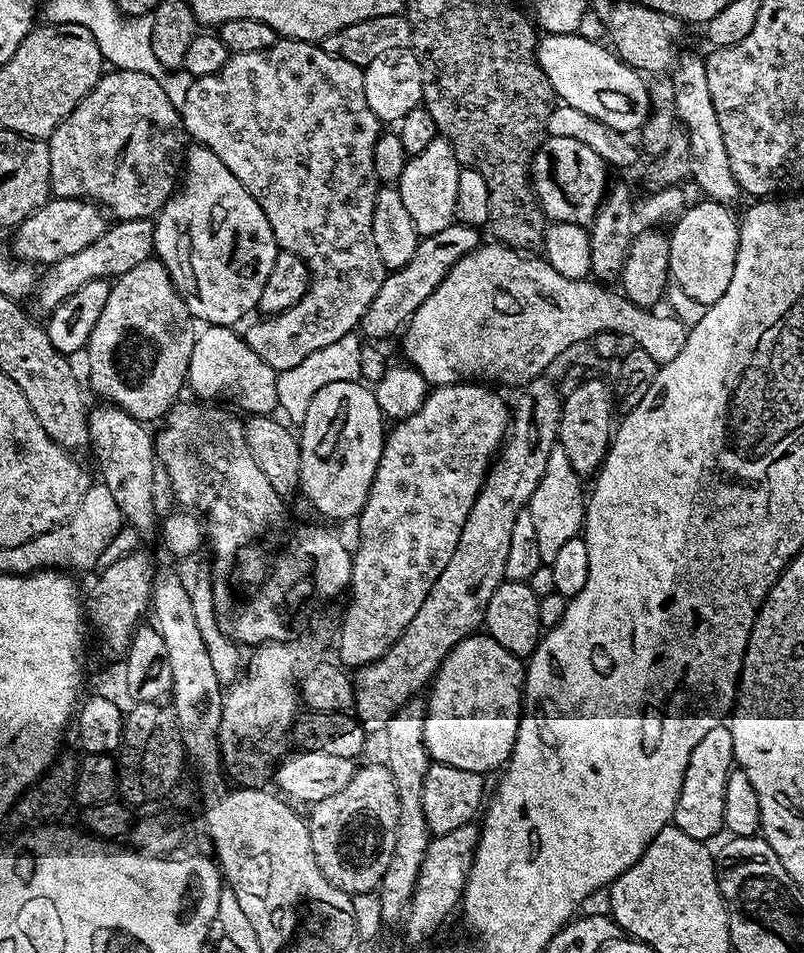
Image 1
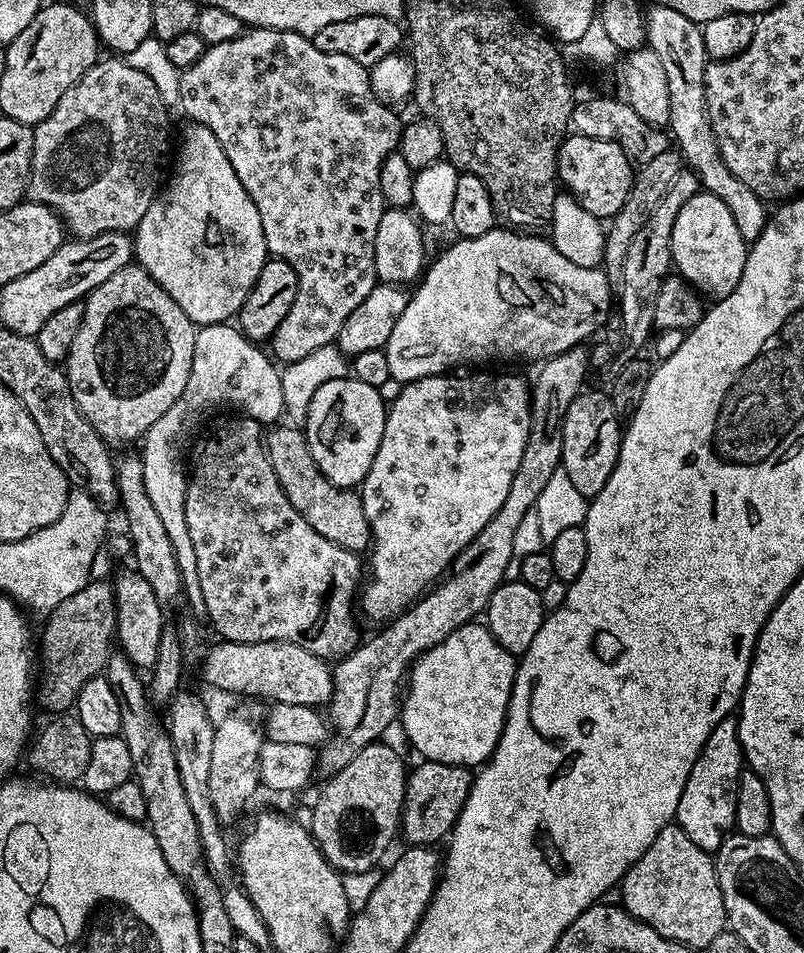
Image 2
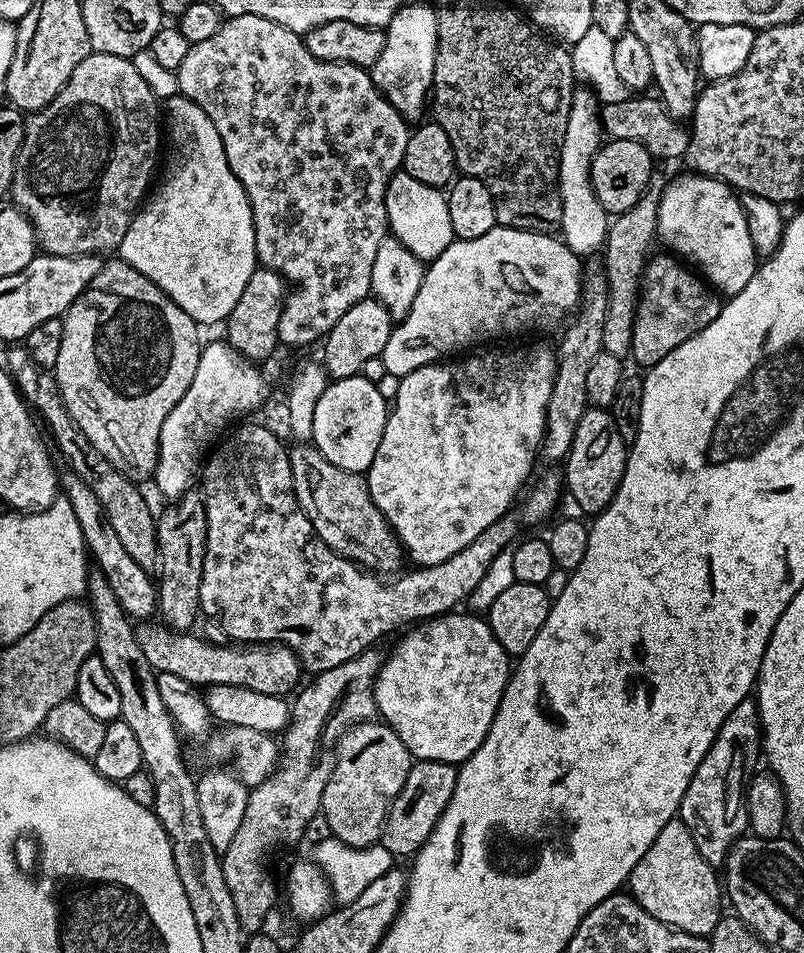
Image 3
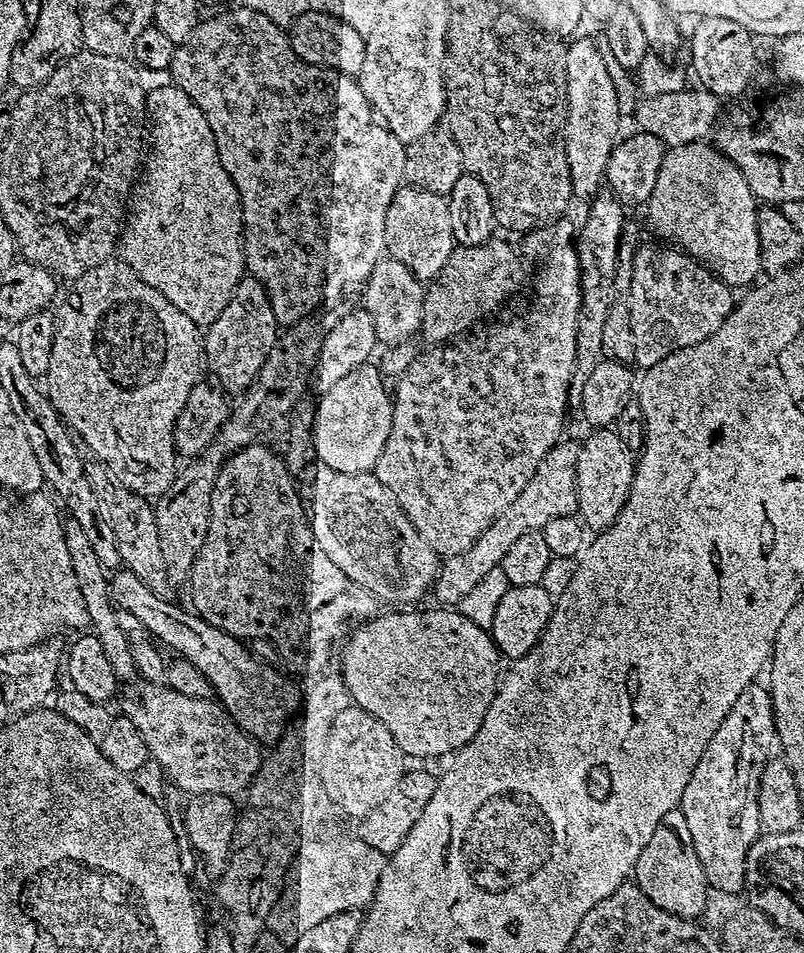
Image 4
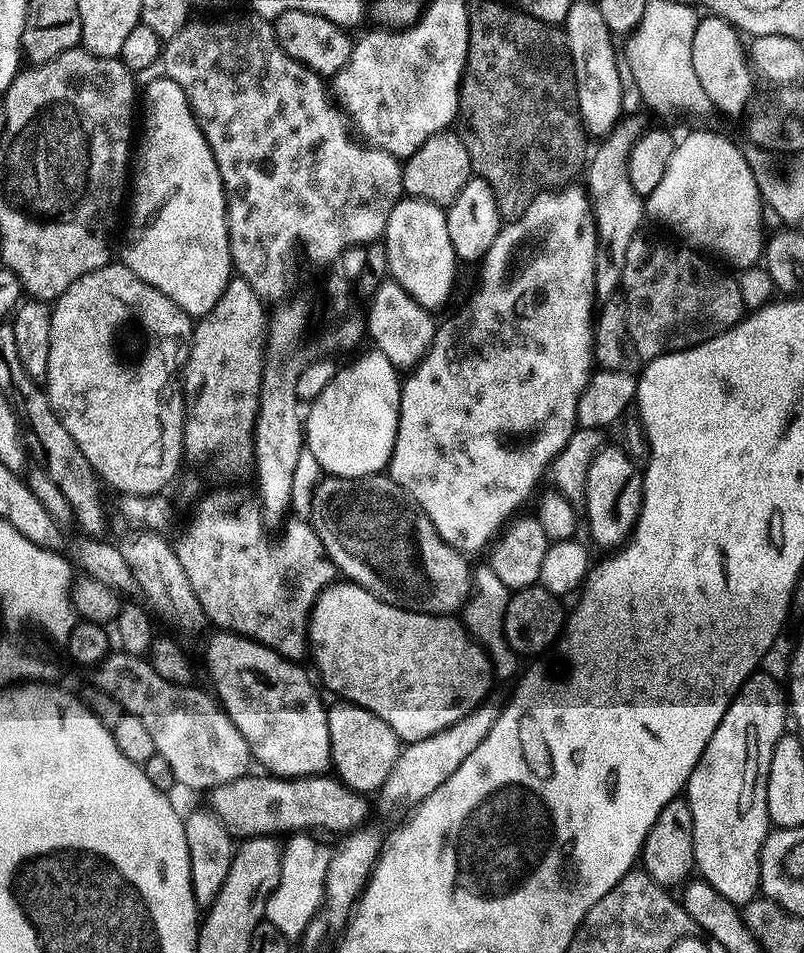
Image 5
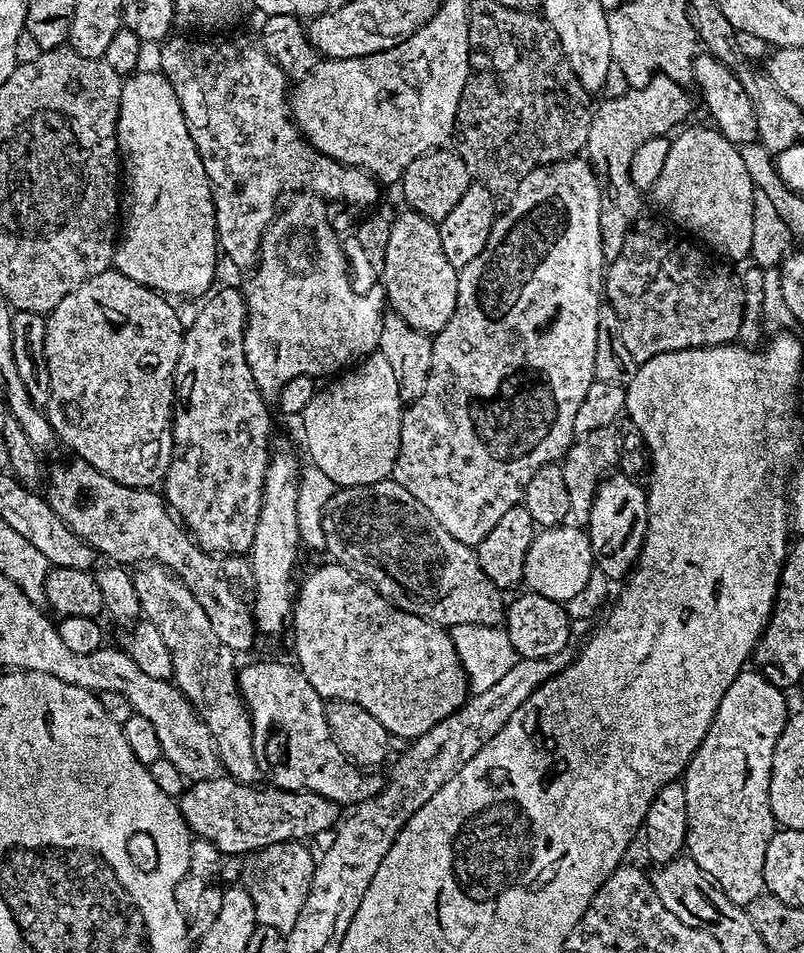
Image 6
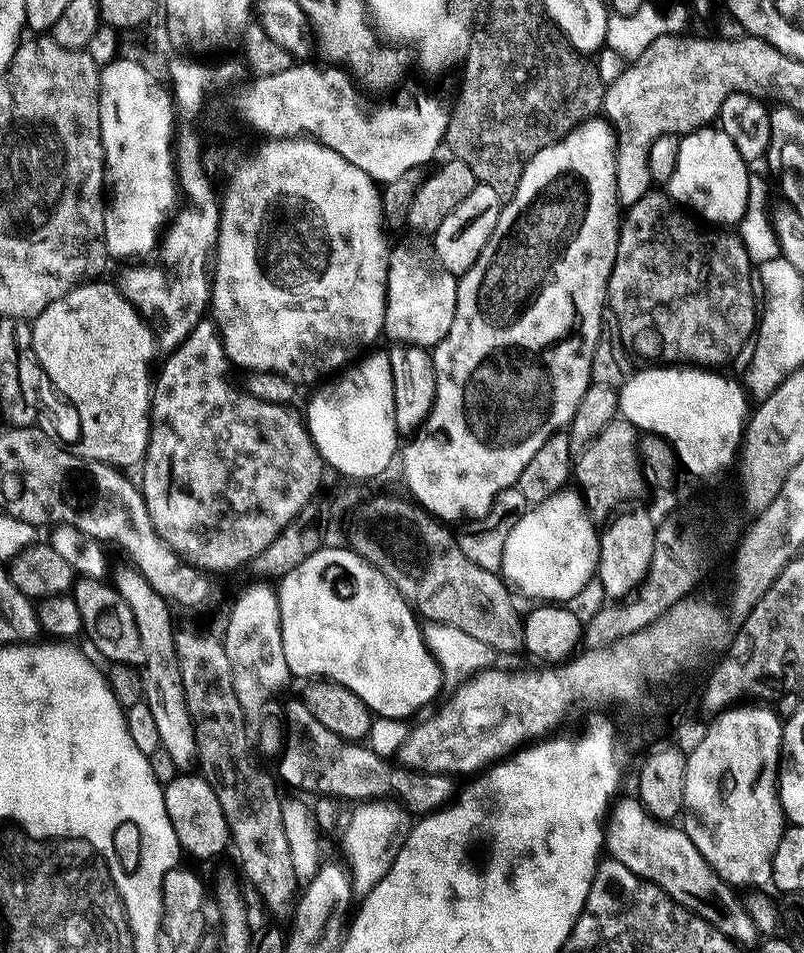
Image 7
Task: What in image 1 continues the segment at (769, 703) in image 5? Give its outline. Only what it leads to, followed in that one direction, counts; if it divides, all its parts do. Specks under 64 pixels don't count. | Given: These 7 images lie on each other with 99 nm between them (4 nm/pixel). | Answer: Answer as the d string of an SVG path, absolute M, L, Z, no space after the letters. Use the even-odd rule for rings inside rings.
M727 723L719 724L702 737L702 742L698 742L690 754L682 790L672 815L672 824L682 830L682 834L690 834L690 838L705 842L711 841L711 836L721 835L726 810L726 778L732 773L733 767L732 730Z

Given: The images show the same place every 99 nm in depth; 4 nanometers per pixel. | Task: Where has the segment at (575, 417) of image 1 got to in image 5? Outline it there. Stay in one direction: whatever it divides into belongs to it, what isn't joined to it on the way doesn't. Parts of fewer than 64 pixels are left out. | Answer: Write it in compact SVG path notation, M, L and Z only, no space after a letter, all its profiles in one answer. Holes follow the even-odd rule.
M605 446L590 462L584 491L583 515L588 515L588 532L604 550L615 550L631 536L640 518L640 503L644 497L644 482L637 461L631 460L623 447Z

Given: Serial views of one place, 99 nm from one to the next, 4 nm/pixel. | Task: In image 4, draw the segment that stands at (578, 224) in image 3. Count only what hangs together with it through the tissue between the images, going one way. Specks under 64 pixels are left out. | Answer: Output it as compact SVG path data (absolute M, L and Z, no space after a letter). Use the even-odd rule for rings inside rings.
M575 40L571 41L573 44L567 45L566 54L568 121L564 131L564 141L566 158L570 162L572 195L577 201L588 202L601 191L605 183L610 154L616 149L618 137L621 135L622 117L614 82L611 80L609 61L601 45L599 43L596 45L592 40Z

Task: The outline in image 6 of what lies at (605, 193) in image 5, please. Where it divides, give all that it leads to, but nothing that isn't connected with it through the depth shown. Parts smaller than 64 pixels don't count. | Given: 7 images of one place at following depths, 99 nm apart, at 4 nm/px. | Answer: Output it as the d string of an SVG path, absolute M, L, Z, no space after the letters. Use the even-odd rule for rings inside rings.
M656 74L645 85L629 87L628 92L621 96L612 96L595 105L586 154L593 169L602 177L602 184L606 189L606 199L600 210L605 261L611 262L618 258L622 242L626 242L626 234L642 216L642 192L632 179L634 154L638 146L642 146L642 142L655 136L668 136L671 128L681 127L679 124L692 112L692 96L688 90L678 81Z

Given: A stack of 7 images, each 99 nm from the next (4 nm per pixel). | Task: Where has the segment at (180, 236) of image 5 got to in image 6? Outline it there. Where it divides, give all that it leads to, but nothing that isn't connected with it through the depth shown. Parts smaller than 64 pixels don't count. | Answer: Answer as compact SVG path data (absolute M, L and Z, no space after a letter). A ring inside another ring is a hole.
M158 71L154 73L140 73L133 72L131 75L127 77L120 85L120 117L118 118L118 122L116 123L116 143L118 145L119 155L122 157L122 172L126 177L126 212L128 208L128 217L123 217L122 220L122 231L118 236L118 243L116 246L116 252L112 255L112 263L114 265L115 271L121 272L122 274L126 274L126 278L130 278L134 282L138 282L139 284L145 284L147 288L154 288L157 292L161 294L178 294L180 296L196 296L199 292L207 293L209 289L213 287L212 284L212 275L216 272L216 256L218 257L218 241L216 239L216 207L214 206L214 202L212 201L212 187L210 186L210 182L206 178L206 170L202 166L202 158L198 154L198 150L194 146L194 138L190 138L190 130L186 126L186 118L182 114L182 106L178 102L178 94L174 94L174 86L170 86L170 82L165 78L163 72Z

